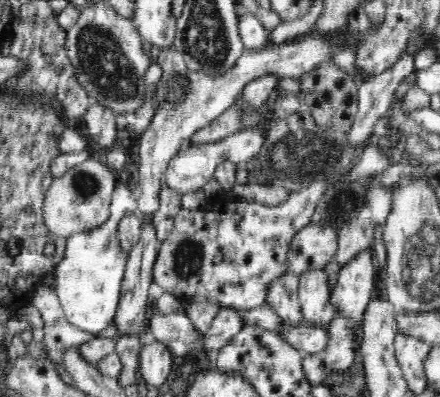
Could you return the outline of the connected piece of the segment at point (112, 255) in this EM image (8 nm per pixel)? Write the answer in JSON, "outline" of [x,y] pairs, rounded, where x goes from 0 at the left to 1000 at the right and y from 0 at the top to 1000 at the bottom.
{"outline":[[[268,469],[257,479],[248,554],[230,572],[157,594],[148,610],[145,650],[93,705],[93,715],[123,713],[143,798],[180,831],[223,846],[257,816],[291,645],[270,617],[264,569],[286,539],[311,531],[305,489],[286,469]]]}

